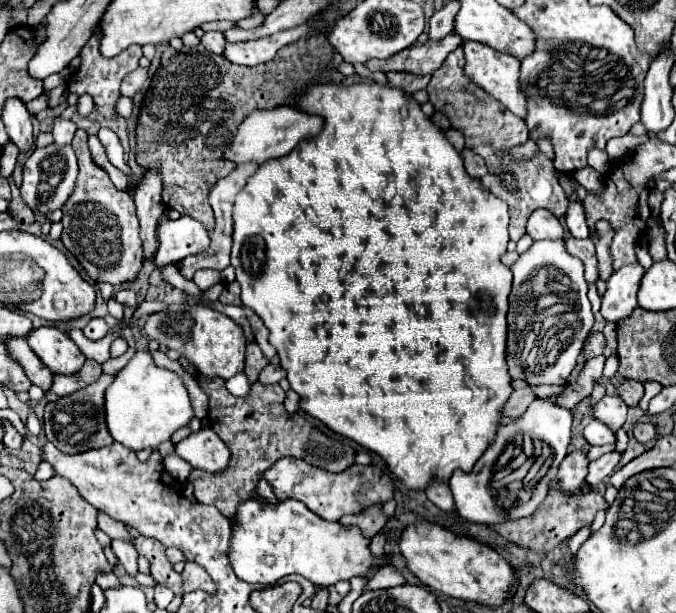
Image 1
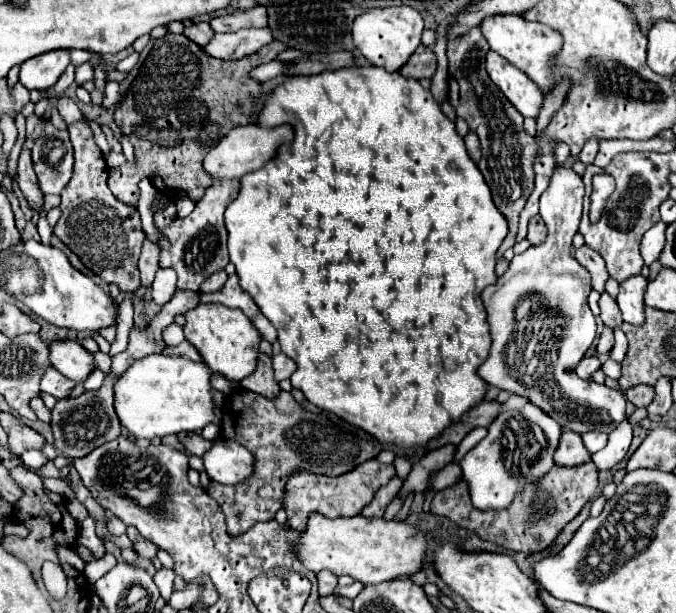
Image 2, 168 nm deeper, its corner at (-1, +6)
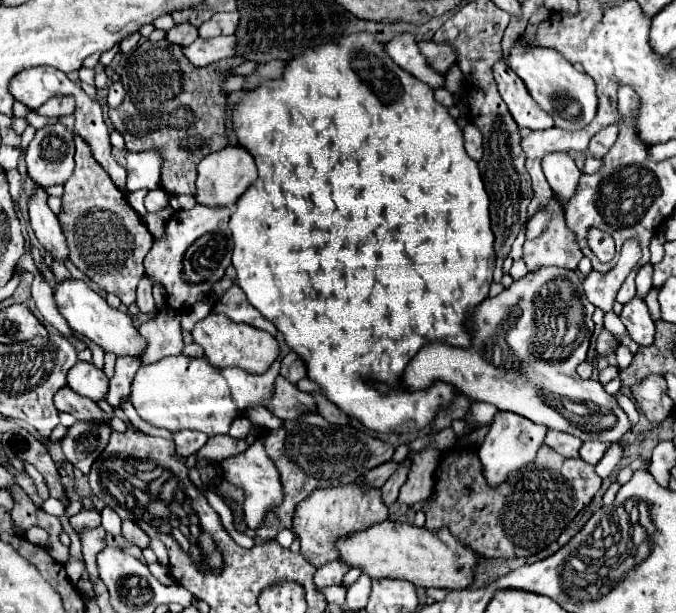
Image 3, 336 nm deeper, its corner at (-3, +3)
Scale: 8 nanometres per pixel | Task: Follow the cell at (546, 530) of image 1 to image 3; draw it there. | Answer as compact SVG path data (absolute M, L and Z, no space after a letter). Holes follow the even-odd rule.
M543 445L537 453L537 459L511 475L501 487L491 489L481 475L481 463L477 459L475 447L451 447L441 453L439 467L435 471L435 491L437 497L431 503L425 503L423 511L427 515L425 529L447 527L459 541L467 543L473 551L485 557L531 557L551 545L565 525L591 503L595 493L601 487L601 477L595 475L595 465L585 463L583 459L565 459L555 453L551 447Z

